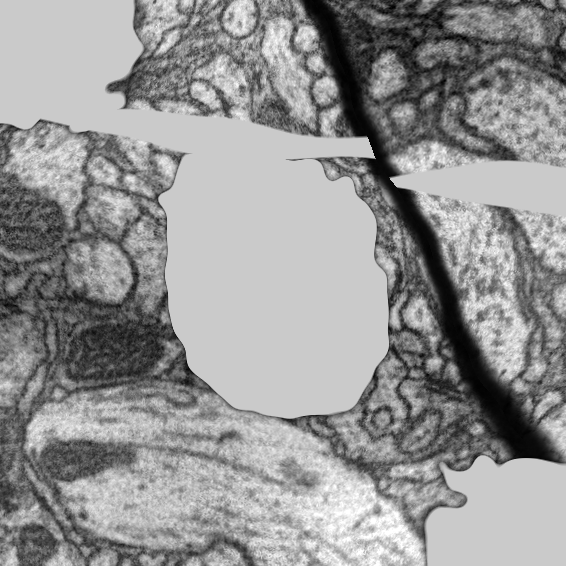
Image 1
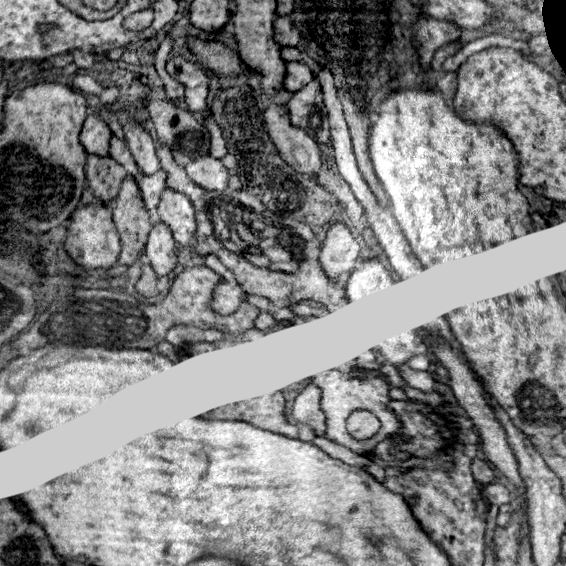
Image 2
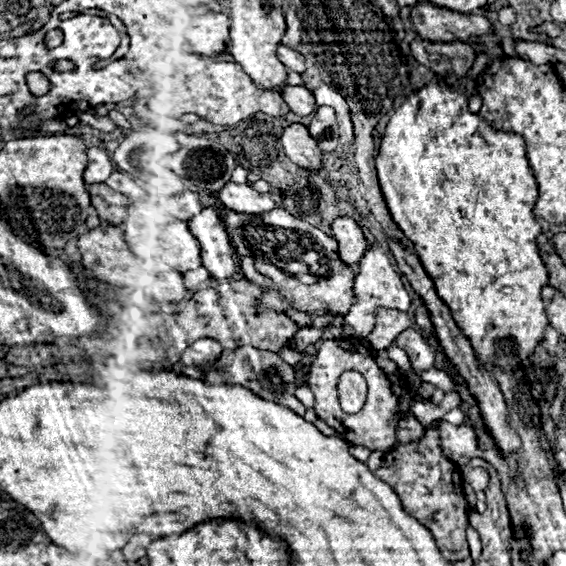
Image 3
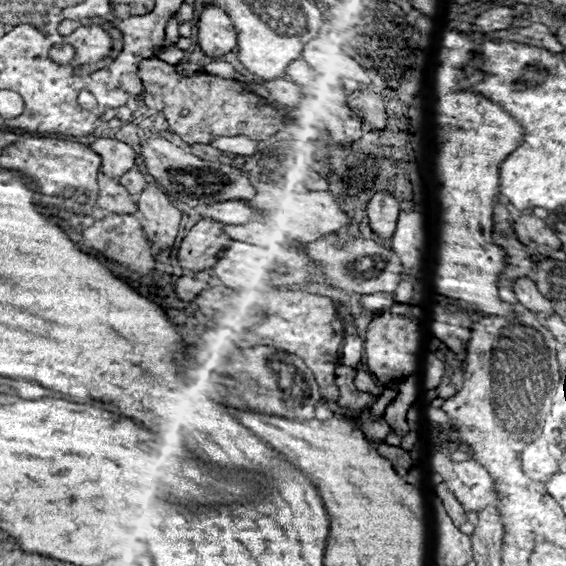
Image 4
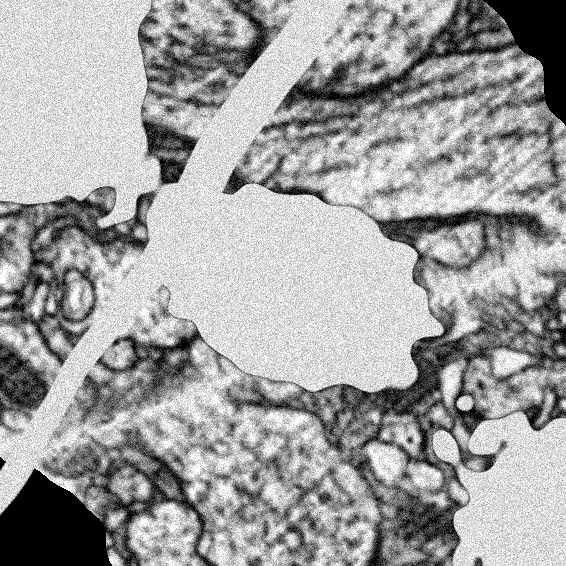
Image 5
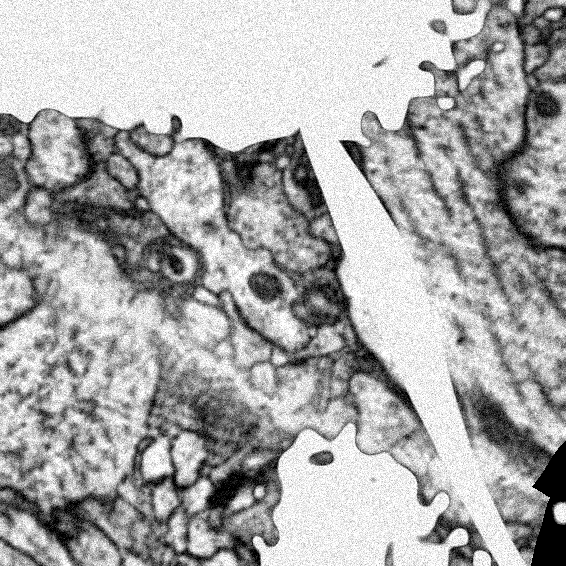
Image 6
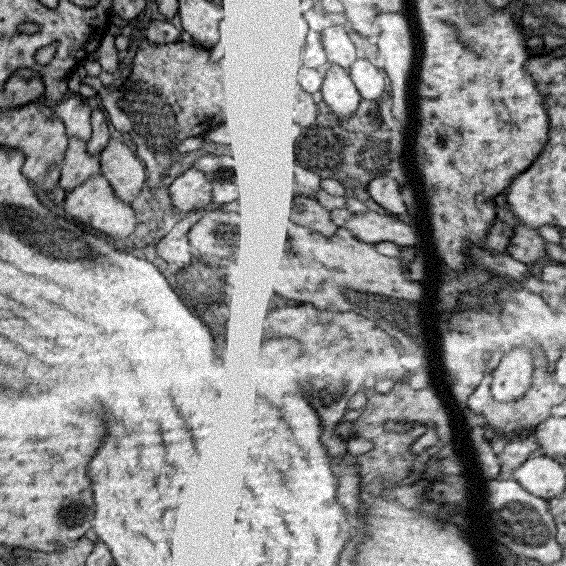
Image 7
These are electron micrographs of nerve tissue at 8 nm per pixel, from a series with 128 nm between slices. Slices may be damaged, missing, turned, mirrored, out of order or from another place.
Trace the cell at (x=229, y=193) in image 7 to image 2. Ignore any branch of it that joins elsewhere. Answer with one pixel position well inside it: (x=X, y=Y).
(x=145, y=151)

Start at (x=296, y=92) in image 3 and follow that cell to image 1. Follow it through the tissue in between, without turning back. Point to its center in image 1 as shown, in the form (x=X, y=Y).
(x=325, y=88)

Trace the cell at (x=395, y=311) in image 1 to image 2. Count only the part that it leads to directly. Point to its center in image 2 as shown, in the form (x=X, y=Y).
(x=390, y=372)

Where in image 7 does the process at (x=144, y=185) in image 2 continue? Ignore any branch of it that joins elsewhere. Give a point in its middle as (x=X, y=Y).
(x=307, y=212)

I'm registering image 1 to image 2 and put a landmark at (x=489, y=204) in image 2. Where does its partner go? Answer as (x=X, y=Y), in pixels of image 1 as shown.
(x=486, y=271)

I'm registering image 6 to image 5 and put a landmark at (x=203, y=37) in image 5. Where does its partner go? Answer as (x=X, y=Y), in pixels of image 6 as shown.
(x=477, y=87)

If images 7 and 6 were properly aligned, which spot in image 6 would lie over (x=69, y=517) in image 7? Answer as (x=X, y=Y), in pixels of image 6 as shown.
(x=558, y=112)

